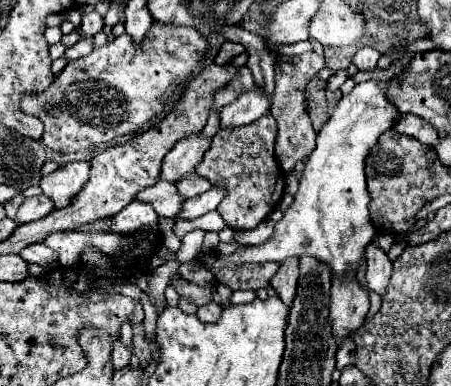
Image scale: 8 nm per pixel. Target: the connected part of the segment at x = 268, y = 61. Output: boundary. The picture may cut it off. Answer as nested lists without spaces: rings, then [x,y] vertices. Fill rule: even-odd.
[[[232,27],[232,41],[242,43],[246,51],[250,53],[246,65],[252,71],[256,85],[260,85],[260,89],[268,95],[268,101],[272,103],[272,93],[274,93],[274,83],[276,83],[274,79],[276,55],[268,51],[260,35],[254,35],[242,27]]]

